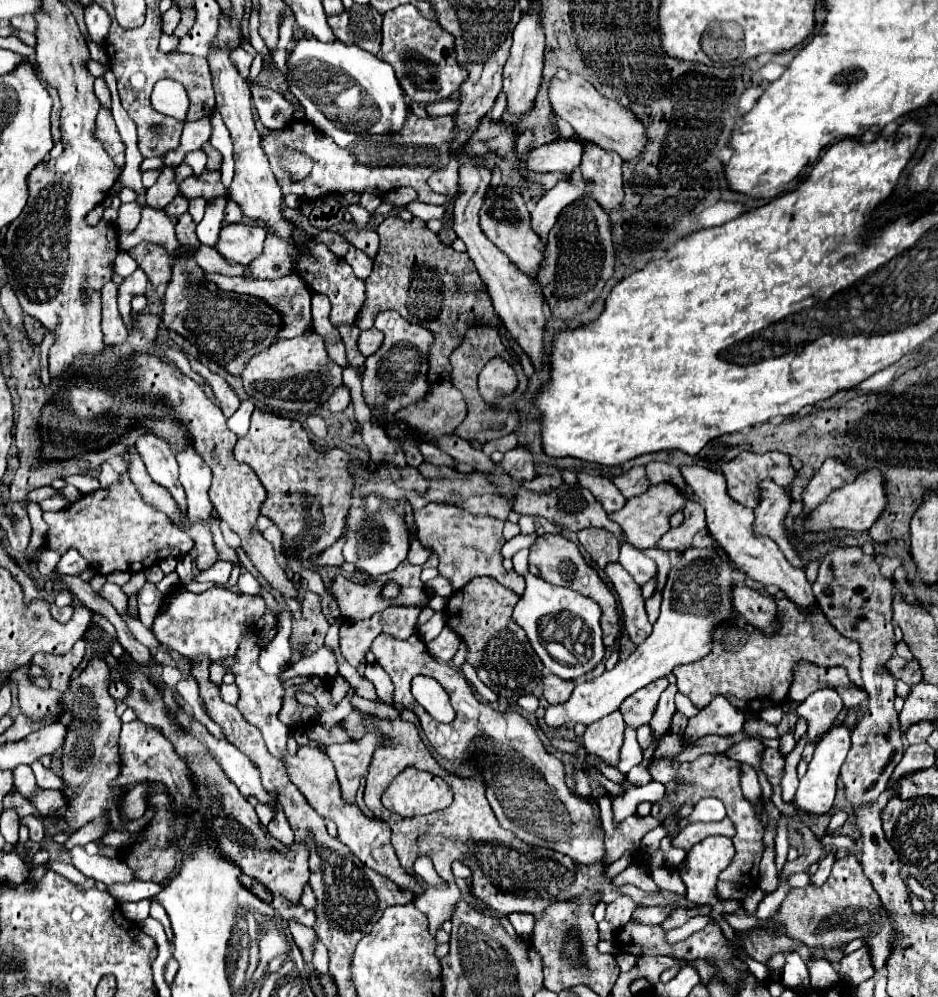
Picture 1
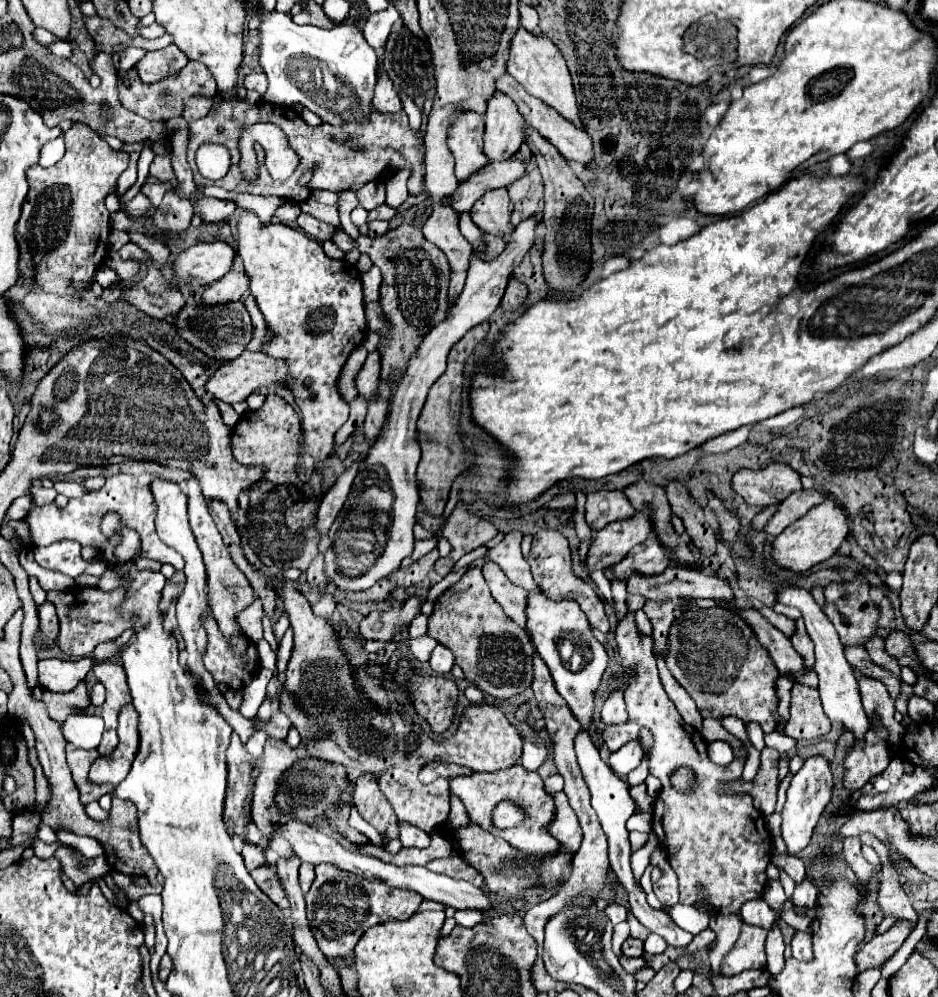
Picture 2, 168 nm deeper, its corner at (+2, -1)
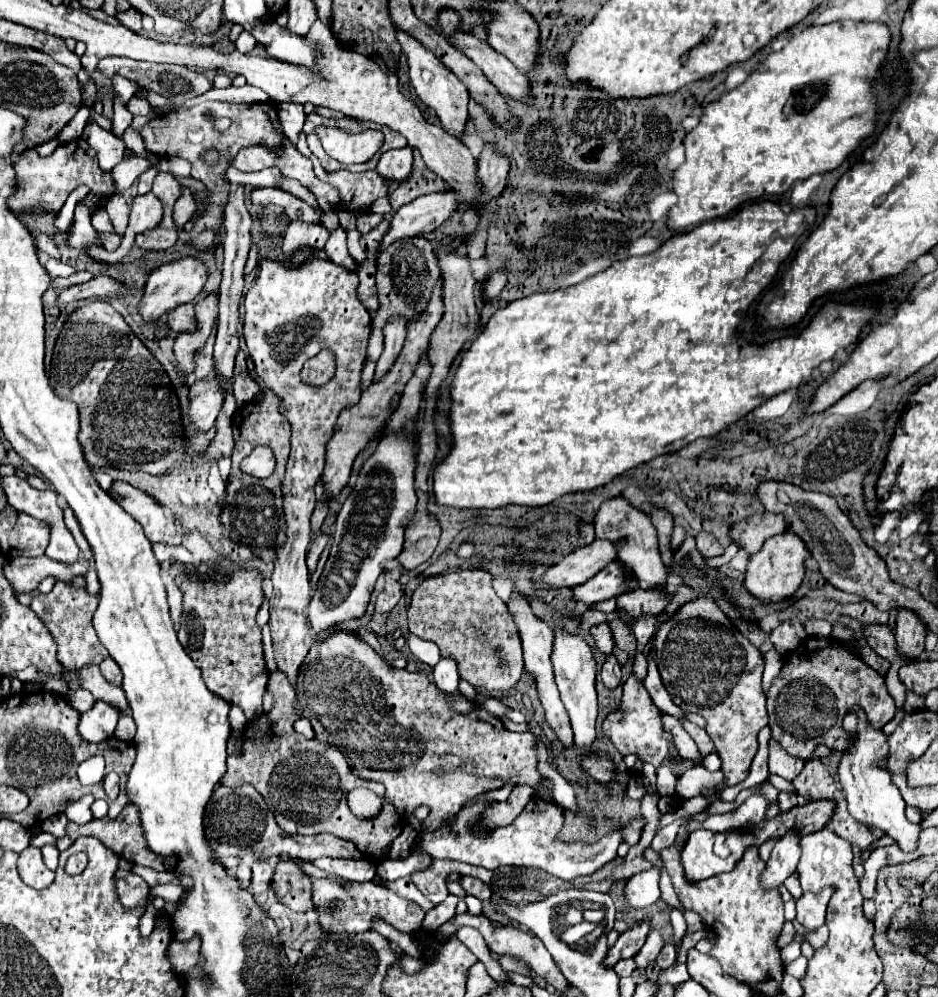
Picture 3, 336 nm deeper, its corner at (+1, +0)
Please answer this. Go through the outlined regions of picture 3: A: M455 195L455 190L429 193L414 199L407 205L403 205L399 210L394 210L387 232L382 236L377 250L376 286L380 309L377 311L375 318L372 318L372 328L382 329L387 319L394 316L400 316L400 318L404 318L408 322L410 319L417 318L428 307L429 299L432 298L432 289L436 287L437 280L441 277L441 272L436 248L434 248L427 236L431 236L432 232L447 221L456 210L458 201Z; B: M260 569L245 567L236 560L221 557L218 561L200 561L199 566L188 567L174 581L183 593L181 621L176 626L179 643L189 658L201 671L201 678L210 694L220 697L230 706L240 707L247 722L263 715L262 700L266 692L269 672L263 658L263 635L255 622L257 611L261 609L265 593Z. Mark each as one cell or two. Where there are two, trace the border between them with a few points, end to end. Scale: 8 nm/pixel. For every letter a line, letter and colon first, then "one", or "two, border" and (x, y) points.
A: two, border (427, 235), (422, 234), (395, 240), (378, 254)
B: one

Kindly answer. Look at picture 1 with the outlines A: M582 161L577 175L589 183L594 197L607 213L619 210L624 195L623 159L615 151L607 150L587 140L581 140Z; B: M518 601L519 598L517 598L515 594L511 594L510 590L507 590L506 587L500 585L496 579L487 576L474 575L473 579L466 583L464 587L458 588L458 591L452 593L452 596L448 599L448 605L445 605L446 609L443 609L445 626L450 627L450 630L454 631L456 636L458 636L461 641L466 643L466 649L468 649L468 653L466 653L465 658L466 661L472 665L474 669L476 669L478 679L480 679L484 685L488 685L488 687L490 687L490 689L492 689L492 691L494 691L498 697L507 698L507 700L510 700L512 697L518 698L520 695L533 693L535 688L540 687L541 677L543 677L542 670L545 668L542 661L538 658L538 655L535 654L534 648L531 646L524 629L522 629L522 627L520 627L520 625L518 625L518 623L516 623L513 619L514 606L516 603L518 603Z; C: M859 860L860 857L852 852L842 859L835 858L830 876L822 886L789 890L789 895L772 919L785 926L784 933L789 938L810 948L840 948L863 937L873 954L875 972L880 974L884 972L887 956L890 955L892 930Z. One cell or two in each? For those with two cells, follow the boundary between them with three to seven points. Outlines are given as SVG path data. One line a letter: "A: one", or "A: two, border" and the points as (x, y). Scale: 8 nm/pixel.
A: one
B: one
C: one

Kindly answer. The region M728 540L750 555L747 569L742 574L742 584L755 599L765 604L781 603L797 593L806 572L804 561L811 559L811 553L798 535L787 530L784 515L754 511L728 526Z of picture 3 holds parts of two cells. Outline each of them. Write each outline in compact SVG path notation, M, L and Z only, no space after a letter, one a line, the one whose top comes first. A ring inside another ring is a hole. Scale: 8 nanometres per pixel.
M752 512L743 520L728 526L729 542L739 545L739 549L755 555L767 539L780 535L787 530L785 517L773 512Z
M785 530L784 533L767 539L758 553L750 555L747 569L742 574L742 584L755 599L765 604L790 600L804 581L804 561L807 558L811 559L811 553L803 540L791 530Z

